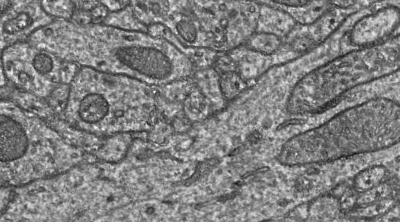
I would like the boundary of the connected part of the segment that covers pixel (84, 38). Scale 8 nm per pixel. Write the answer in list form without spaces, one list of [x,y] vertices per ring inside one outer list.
[[[55,18],[50,24],[36,29],[27,38],[35,48],[46,50],[61,61],[76,63],[109,74],[121,74],[137,79],[152,88],[192,77],[194,66],[173,44],[148,33],[127,31],[104,23],[79,26],[71,20]]]

